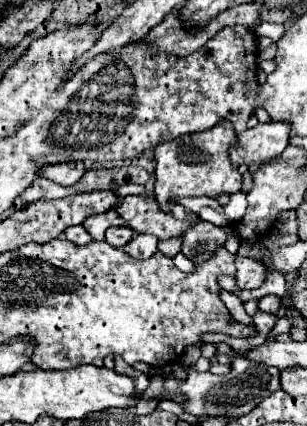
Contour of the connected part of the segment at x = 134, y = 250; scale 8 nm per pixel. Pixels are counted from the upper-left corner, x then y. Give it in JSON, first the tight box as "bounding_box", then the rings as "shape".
{"bounding_box":[124,234,158,260],"shape":[[[136,234],[134,240],[130,240],[124,246],[124,252],[130,254],[132,258],[136,258],[136,260],[146,260],[146,258],[150,258],[156,252],[156,246],[158,246],[158,240],[154,236]]]}

